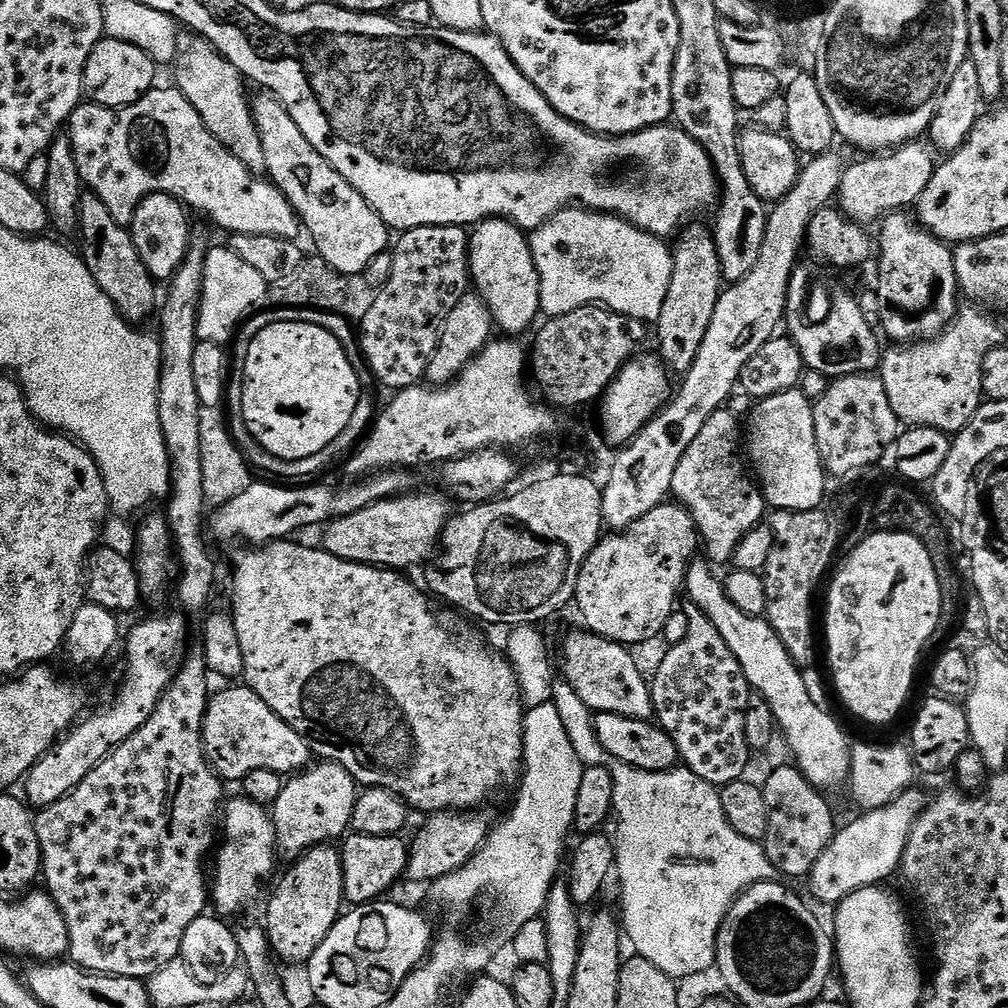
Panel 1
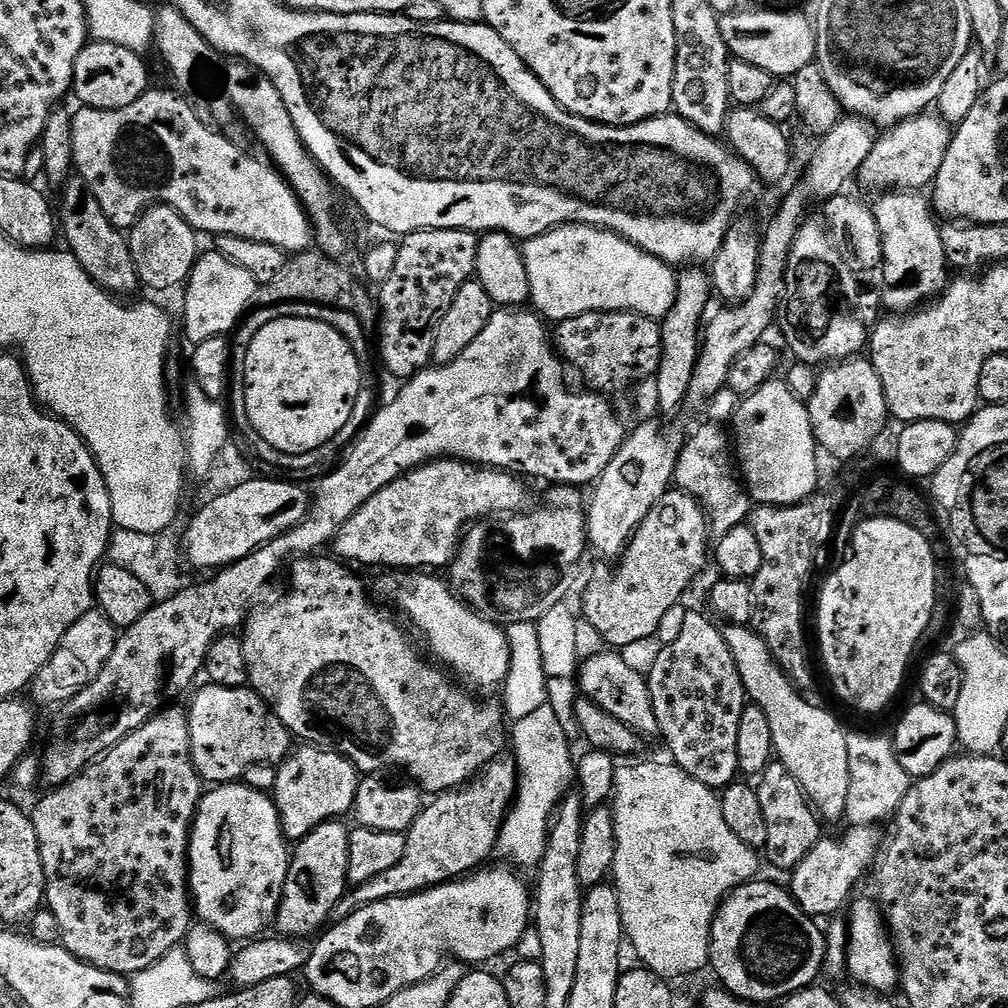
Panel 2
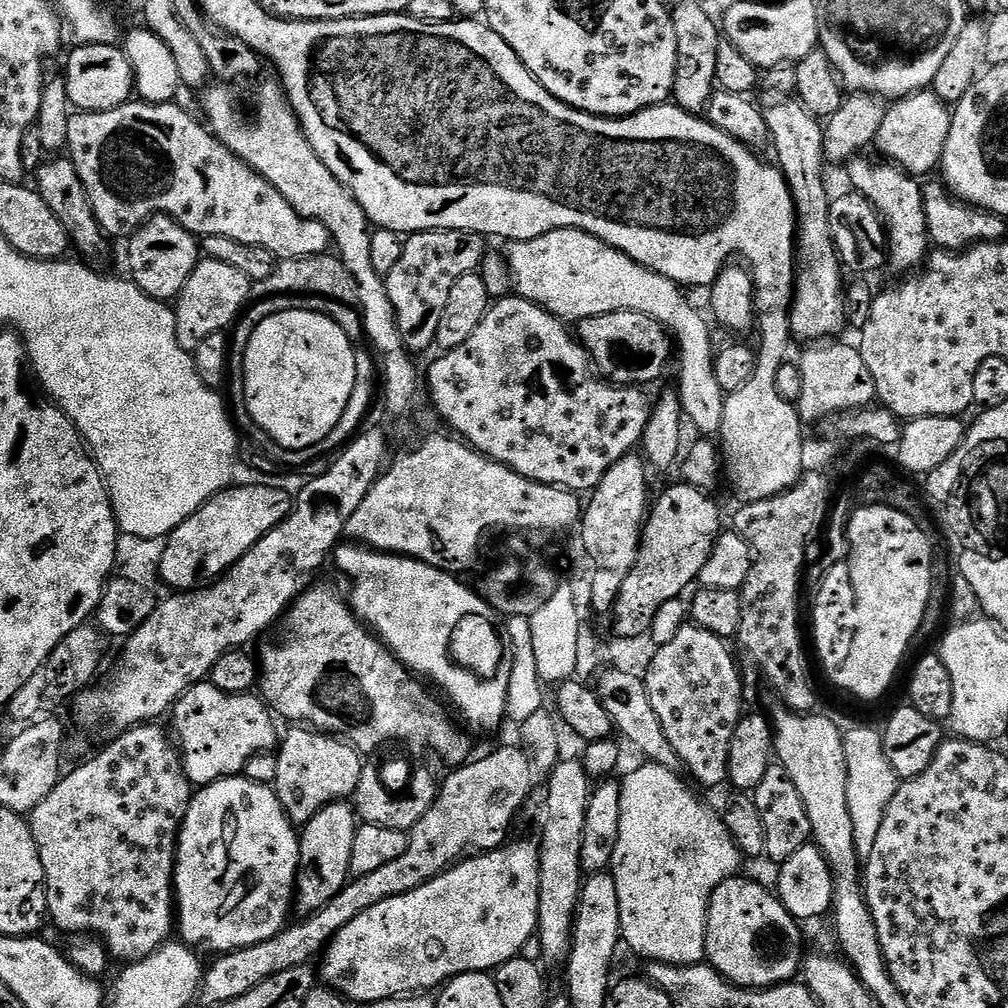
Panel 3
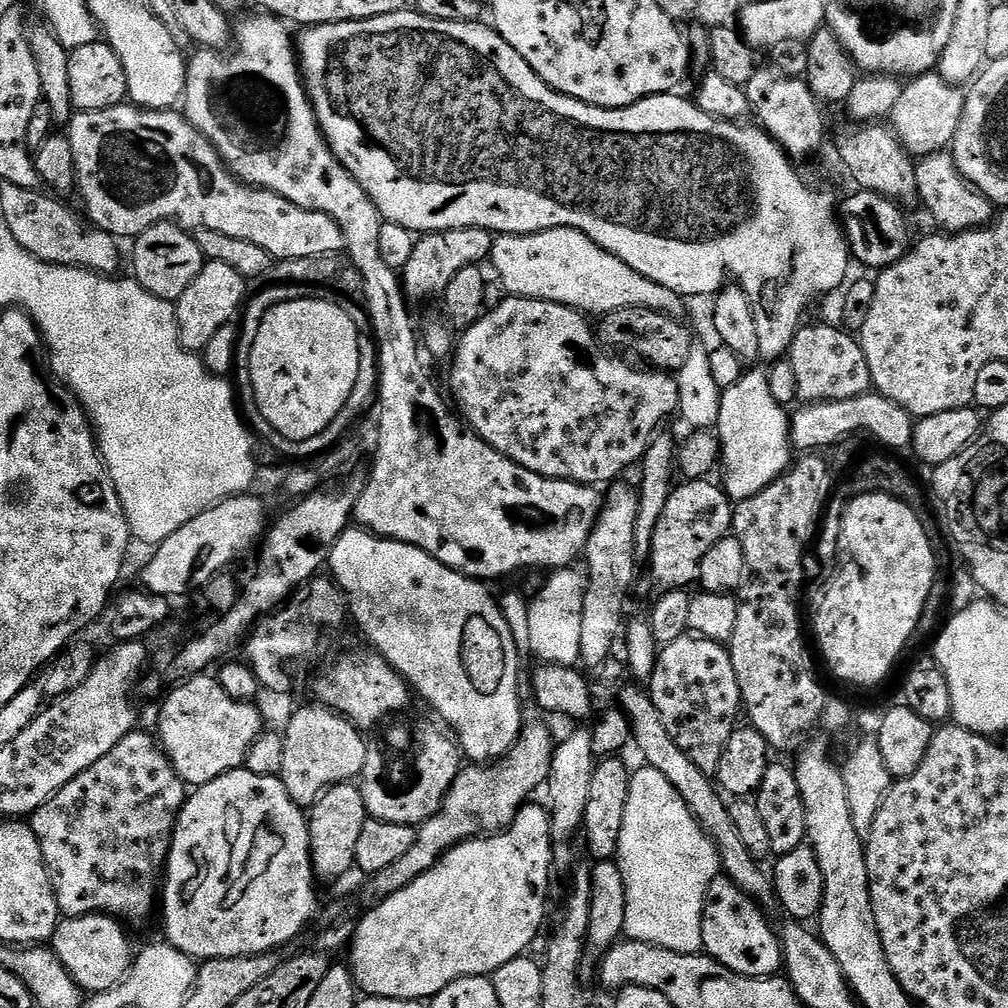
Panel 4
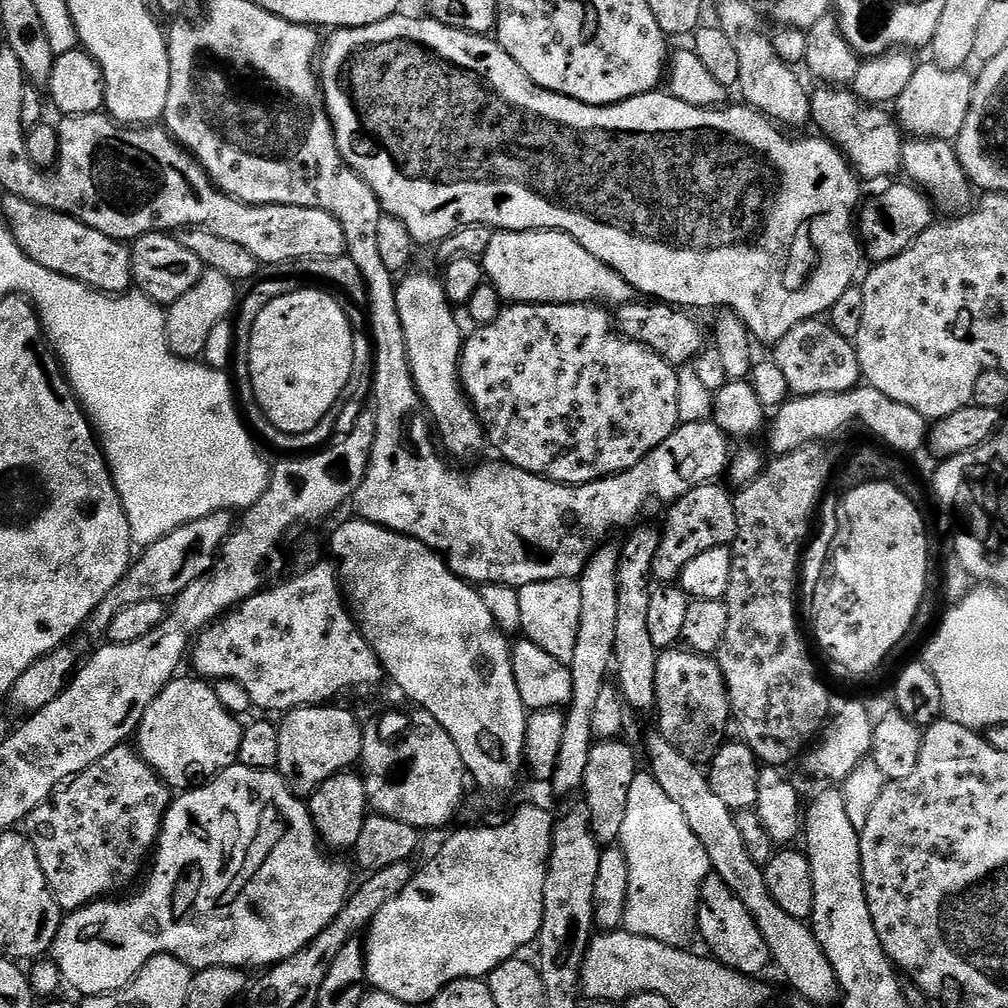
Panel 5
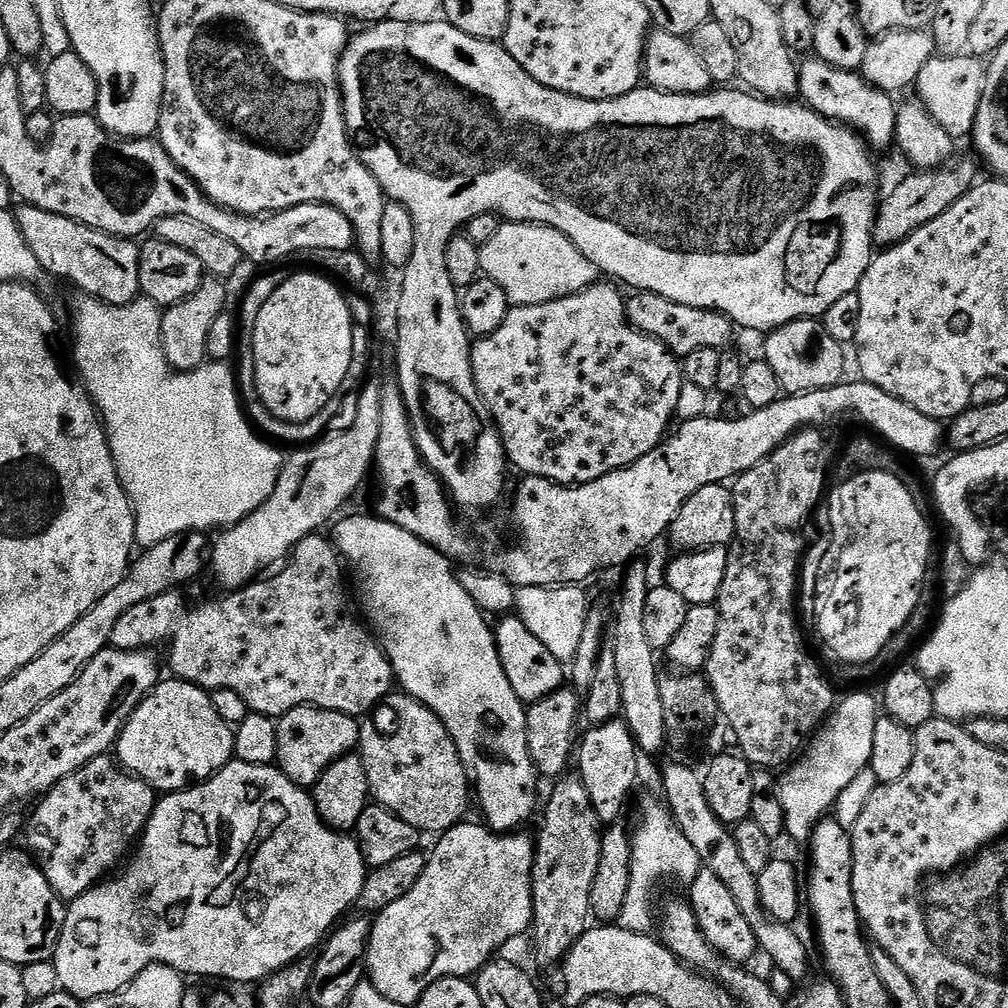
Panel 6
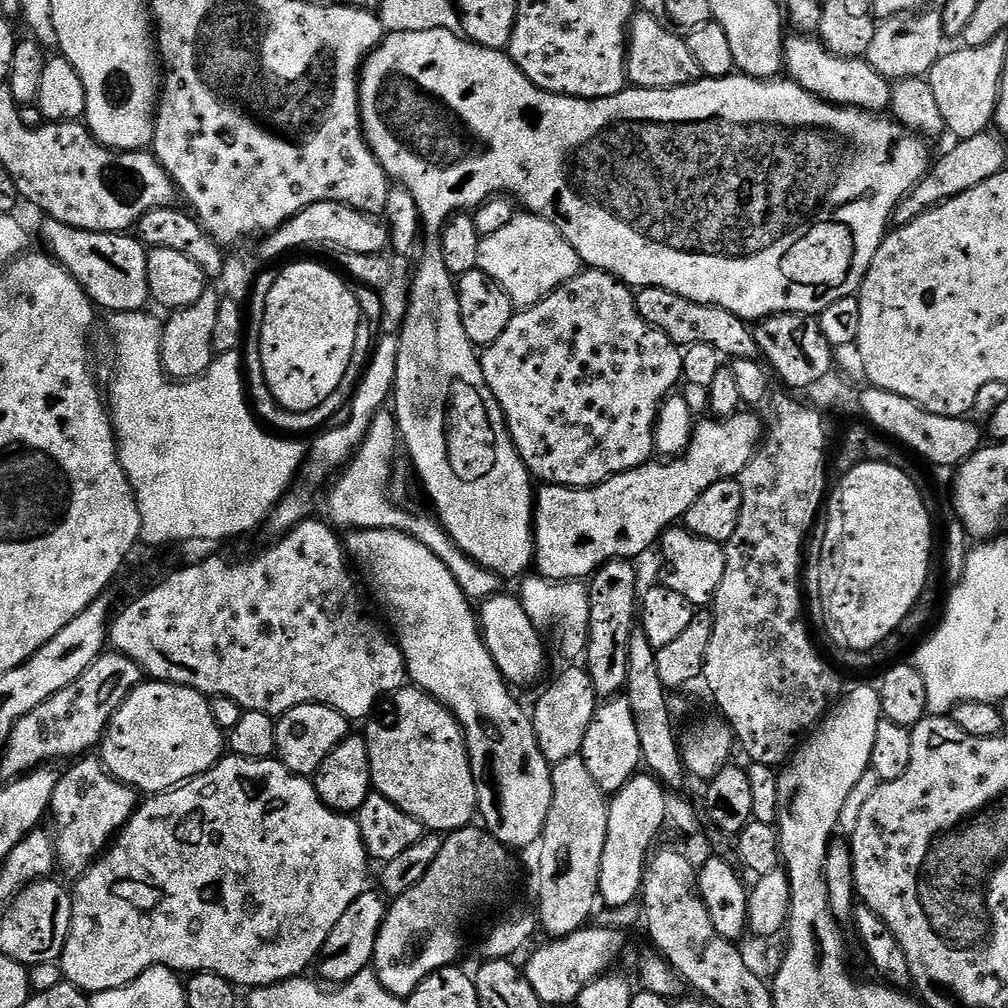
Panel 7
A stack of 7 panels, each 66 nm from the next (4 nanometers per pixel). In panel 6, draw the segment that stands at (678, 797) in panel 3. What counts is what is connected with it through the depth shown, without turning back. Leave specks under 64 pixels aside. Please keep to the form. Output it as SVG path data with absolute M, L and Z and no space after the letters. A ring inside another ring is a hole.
M663 803L648 804L644 808L644 817L640 820L636 832L631 833L632 838L632 861L630 862L630 890L626 892L626 902L622 902L622 914L620 915L619 927L631 932L648 932L651 924L654 924L654 904L652 908L652 895L656 892L656 887L663 880L684 880L691 882L701 870L700 855L694 846L690 846L690 838L682 834L682 830L676 824L676 819L671 811Z

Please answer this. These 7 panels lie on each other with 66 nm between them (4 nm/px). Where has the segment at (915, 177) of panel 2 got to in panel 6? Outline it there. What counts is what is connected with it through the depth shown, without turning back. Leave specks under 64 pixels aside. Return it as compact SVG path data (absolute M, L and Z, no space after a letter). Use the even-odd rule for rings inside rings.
M971 54L959 56L933 55L926 66L922 66L922 74L918 74L914 85L919 103L944 127L954 138L971 137L974 120L979 112L984 93L986 68L977 57Z

